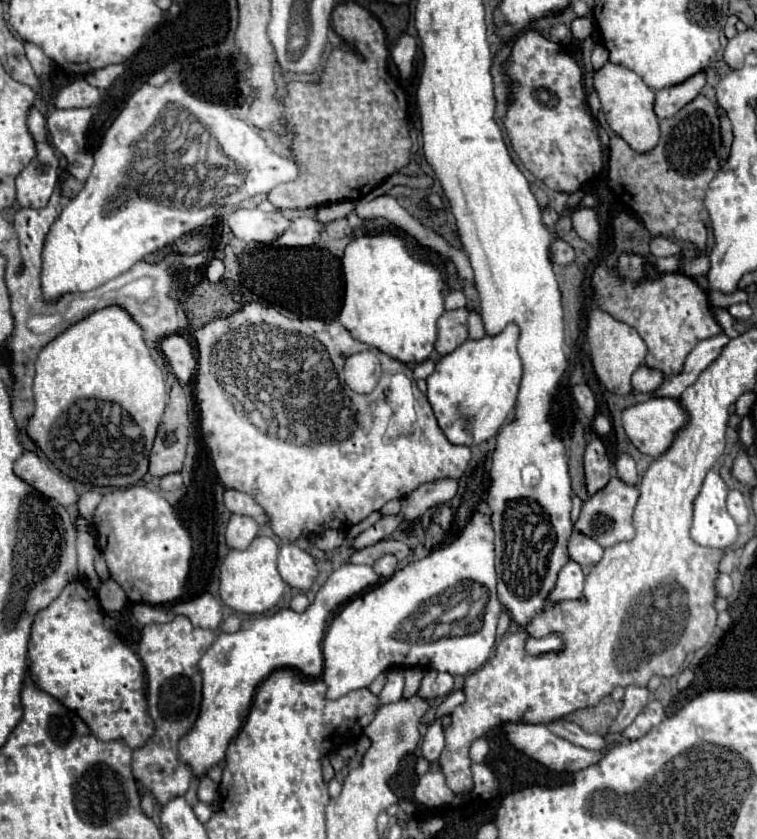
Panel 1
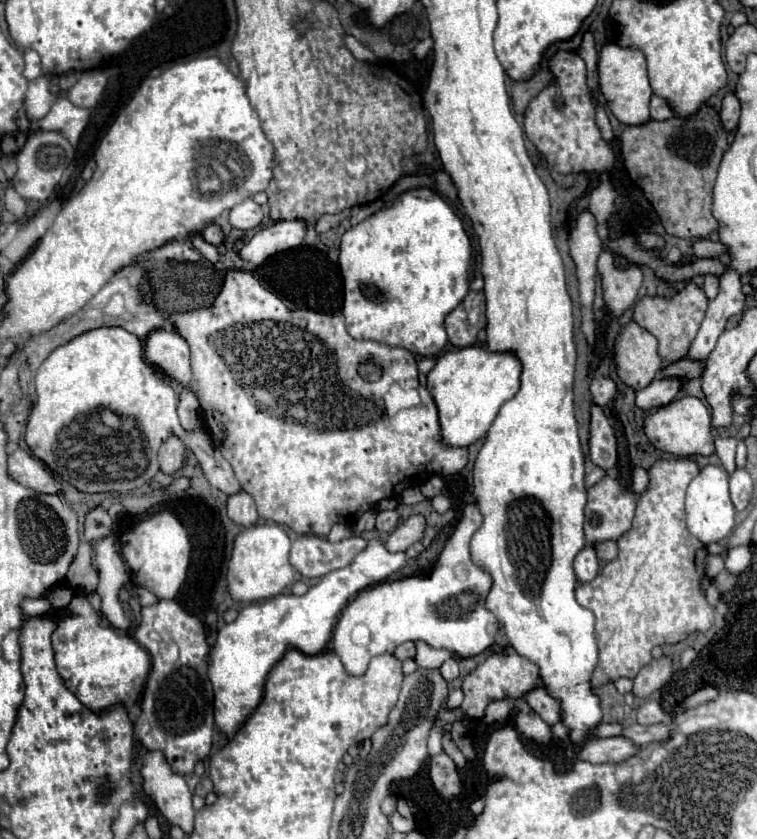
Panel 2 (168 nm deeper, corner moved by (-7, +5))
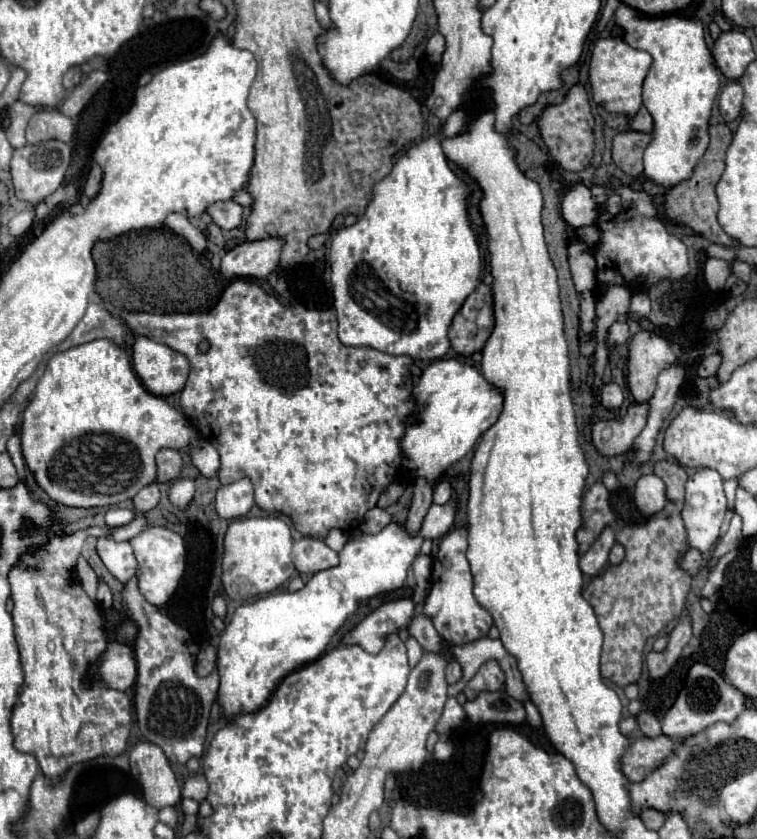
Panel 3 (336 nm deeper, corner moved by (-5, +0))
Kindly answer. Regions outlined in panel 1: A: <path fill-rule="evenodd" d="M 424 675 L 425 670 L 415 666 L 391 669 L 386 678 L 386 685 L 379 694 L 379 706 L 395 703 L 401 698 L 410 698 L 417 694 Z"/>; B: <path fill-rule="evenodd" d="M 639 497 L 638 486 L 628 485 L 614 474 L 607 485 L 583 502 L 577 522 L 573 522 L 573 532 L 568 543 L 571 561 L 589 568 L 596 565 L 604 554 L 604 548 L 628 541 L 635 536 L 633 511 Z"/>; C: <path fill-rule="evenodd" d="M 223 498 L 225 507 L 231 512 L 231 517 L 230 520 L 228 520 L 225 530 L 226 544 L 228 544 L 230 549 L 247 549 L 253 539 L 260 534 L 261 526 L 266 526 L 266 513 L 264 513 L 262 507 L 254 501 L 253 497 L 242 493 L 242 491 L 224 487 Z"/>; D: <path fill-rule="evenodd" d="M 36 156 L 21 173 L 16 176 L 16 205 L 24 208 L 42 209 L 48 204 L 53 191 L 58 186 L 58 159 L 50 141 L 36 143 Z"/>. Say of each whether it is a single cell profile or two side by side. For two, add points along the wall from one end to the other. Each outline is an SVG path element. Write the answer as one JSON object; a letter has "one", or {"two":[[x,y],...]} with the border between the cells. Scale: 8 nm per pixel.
{"A":{"two":[[403,669],[404,683],[403,697]]},"B":{"two":[[574,529],[590,536],[603,548]]},"C":{"two":[[231,513],[235,512],[251,516],[260,526]]},"D":"one"}

